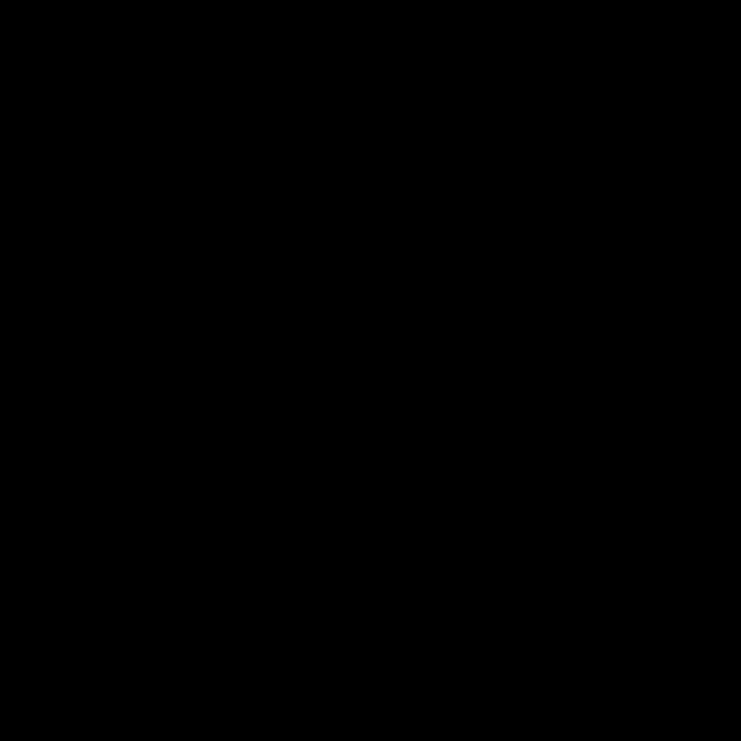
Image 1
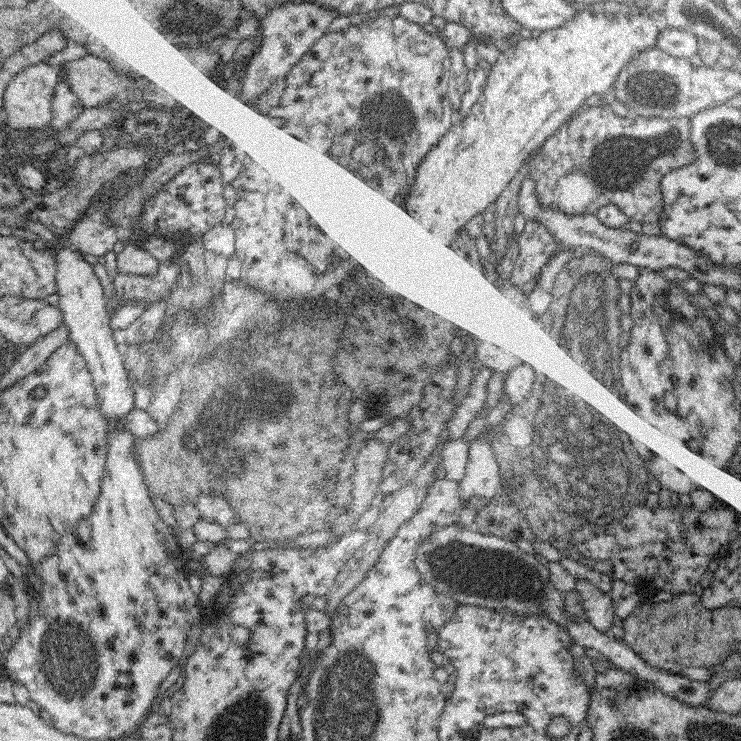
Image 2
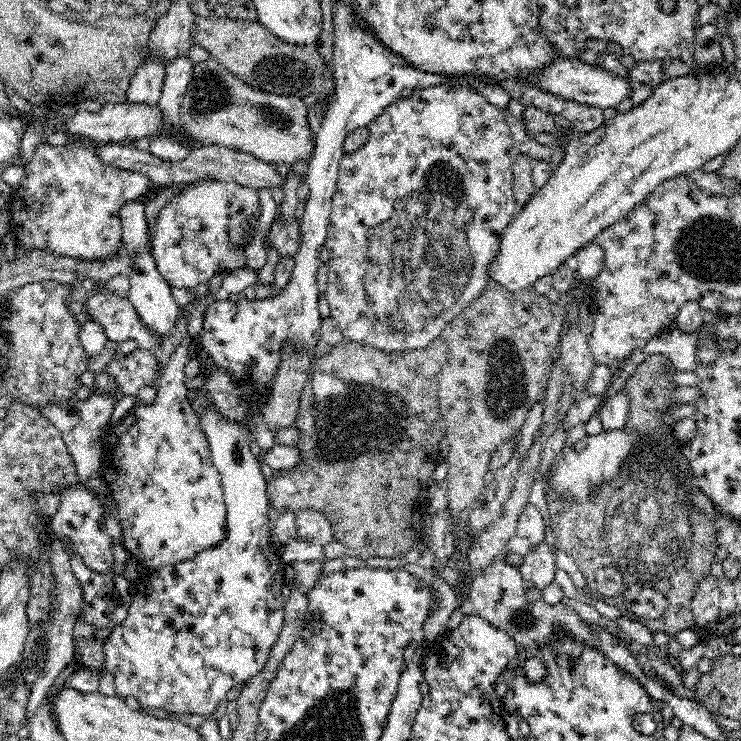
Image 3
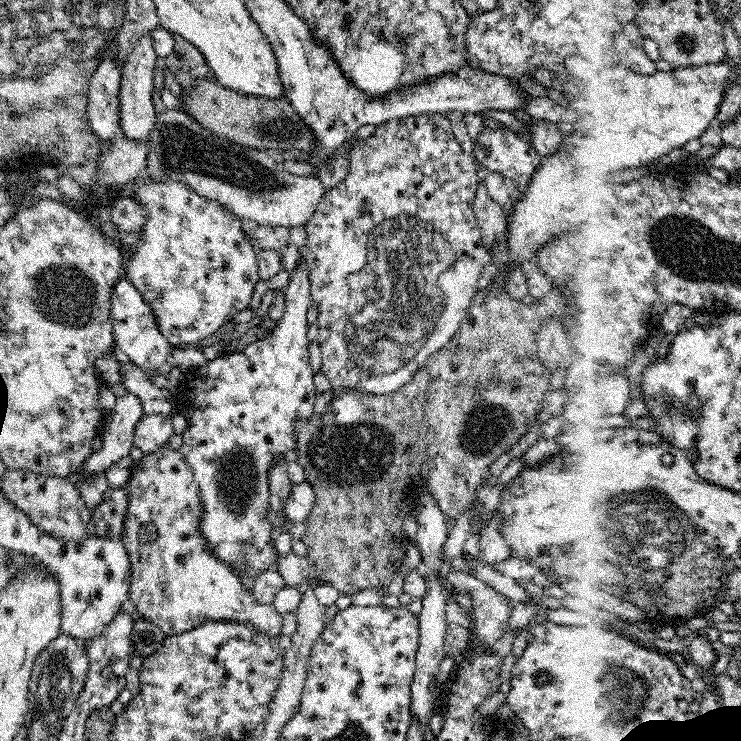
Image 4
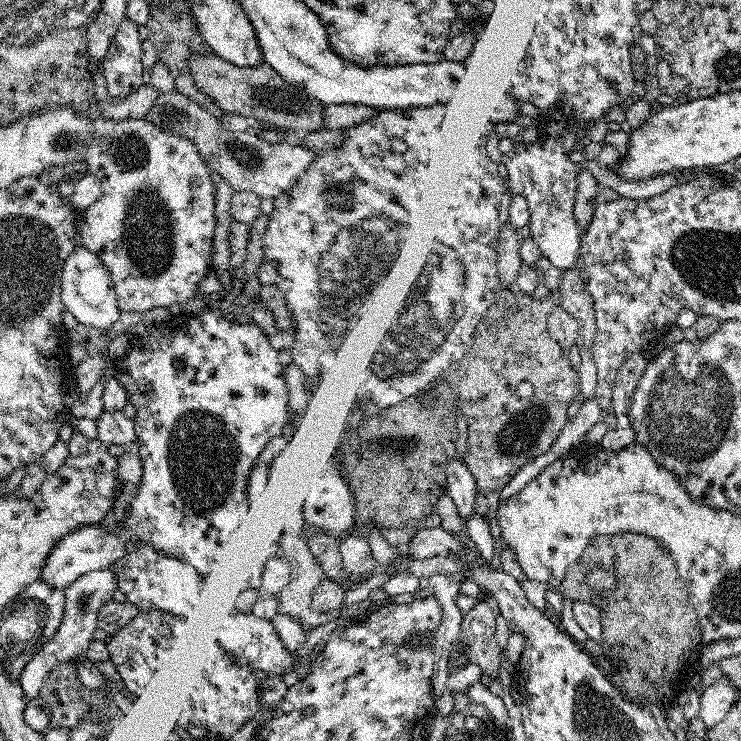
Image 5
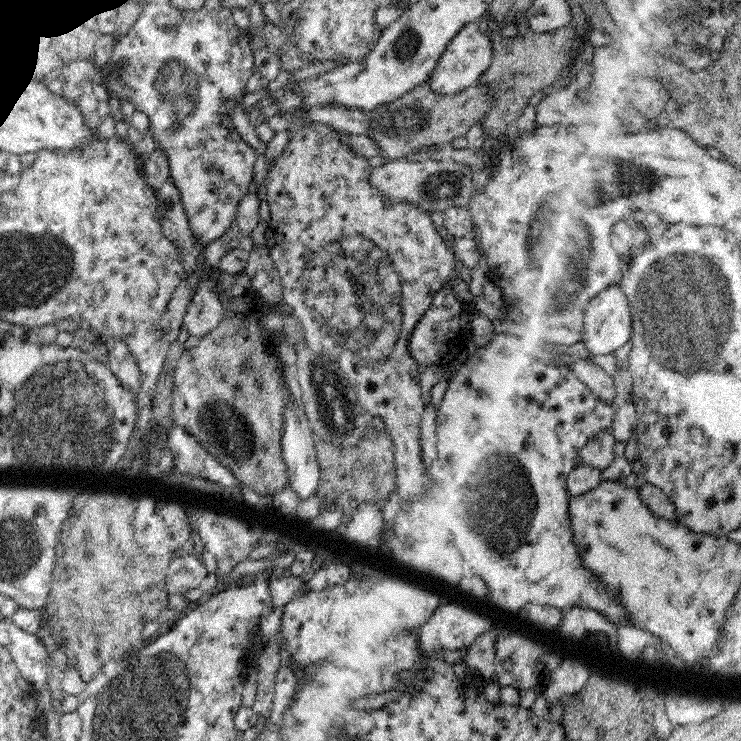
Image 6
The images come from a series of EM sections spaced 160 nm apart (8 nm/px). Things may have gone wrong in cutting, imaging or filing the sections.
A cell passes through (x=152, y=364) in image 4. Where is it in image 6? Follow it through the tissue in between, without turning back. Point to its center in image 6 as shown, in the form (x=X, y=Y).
(x=607, y=316)

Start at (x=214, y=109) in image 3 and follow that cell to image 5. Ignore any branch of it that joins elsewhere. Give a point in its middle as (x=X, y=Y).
(x=247, y=162)

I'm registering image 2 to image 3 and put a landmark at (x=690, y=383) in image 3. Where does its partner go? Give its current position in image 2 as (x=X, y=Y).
(x=609, y=293)

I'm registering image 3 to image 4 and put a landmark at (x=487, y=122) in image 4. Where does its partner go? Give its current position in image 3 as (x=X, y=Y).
(x=540, y=109)

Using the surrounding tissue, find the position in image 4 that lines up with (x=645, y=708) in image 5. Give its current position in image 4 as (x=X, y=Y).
(x=670, y=653)

